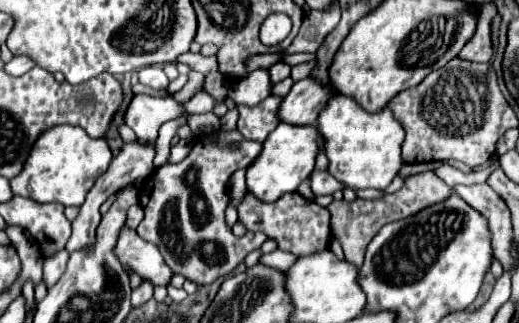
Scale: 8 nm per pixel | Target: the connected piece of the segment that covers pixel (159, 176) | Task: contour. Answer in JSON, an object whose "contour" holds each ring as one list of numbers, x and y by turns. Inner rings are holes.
{"contour":[[237,128,219,129,209,135,214,135,213,140,196,140,189,155,179,164,157,168,143,182,145,188,139,192,139,204,145,218,137,226,137,234,161,250,175,274,183,274,195,284,211,284,219,276,231,274,251,250,267,240,267,236,259,232,235,238,225,224,229,178,235,170,245,168,255,160,261,144,243,138],[175,244,181,244,179,254,173,250]]}

